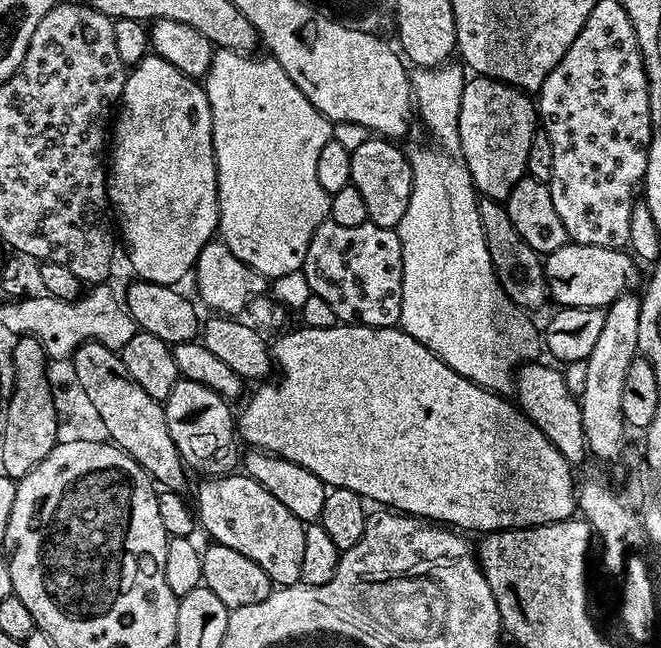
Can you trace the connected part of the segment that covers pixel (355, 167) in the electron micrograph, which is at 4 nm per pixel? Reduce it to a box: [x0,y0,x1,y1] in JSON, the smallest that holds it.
[351,138,412,228]

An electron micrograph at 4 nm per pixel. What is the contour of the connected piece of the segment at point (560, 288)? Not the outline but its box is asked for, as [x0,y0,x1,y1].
[543,243,636,309]

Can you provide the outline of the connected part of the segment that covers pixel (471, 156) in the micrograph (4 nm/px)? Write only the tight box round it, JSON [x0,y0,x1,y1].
[458,74,538,201]

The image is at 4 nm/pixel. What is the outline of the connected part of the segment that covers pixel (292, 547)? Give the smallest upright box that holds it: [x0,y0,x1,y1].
[196,474,306,586]

